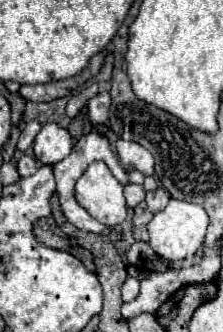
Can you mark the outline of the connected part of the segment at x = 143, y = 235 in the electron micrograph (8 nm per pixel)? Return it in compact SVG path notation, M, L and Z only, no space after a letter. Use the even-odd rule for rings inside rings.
M139 203L135 207L135 215L133 215L133 237L135 237L135 241L149 241L147 223L151 221L151 217L153 217L153 213L149 213L145 203Z

